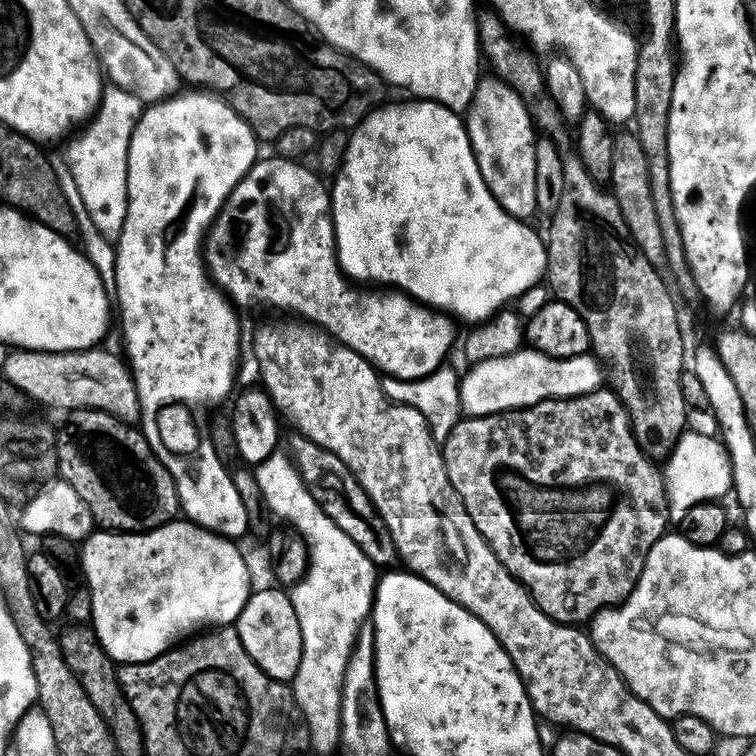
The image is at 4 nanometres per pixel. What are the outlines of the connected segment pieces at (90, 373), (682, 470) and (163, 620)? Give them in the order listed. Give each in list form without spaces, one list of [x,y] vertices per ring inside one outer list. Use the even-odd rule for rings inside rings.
[[[107,348],[70,351],[30,351],[19,349],[6,360],[6,372],[14,385],[42,404],[53,404],[56,408],[79,411],[96,407],[131,424],[139,423],[143,417],[140,391],[135,375],[127,361]]]
[[[693,430],[685,431],[671,449],[672,457],[666,467],[668,485],[668,511],[673,521],[683,521],[686,505],[703,504],[706,500],[719,501],[733,491],[732,463],[728,451],[716,436],[704,436]],[[673,451],[673,452],[672,452]],[[685,500],[685,504],[684,504]]]
[[[184,518],[164,522],[161,528],[144,533],[96,530],[83,541],[82,547],[86,586],[93,596],[90,624],[101,646],[121,665],[143,664],[209,626],[235,625],[253,593],[250,571],[239,543]]]

